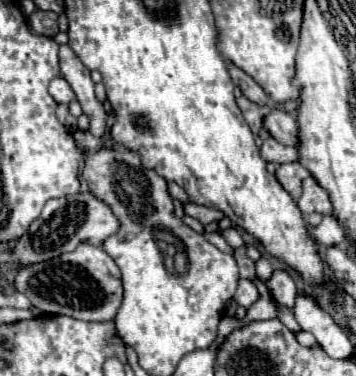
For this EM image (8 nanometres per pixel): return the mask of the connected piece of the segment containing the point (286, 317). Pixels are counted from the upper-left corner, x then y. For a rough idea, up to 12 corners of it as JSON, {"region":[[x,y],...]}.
{"region":[[276,299],[276,309],[280,311],[278,319],[290,329],[300,331],[290,309],[282,307]]}

